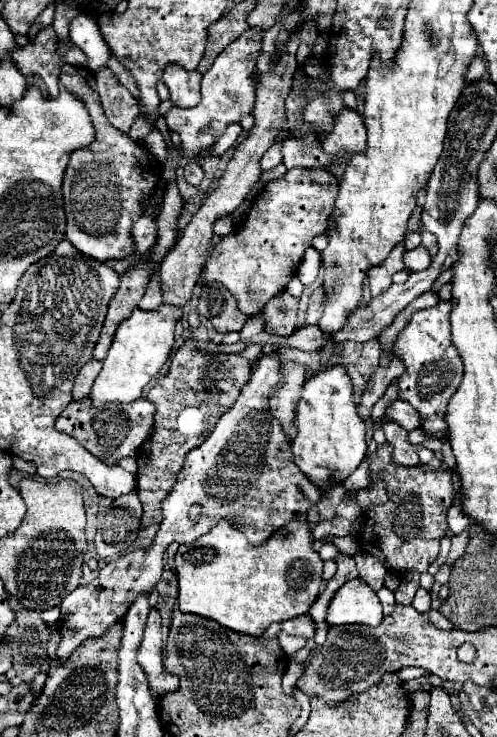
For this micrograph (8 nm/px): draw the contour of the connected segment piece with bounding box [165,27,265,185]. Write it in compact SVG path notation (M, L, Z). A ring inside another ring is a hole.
M249 27L237 41L229 43L211 69L203 77L201 85L201 103L191 109L181 109L181 107L171 107L165 113L167 127L171 131L177 131L181 135L181 155L187 157L191 163L187 163L184 175L192 185L199 185L204 178L203 169L199 165L199 159L203 153L207 153L213 143L225 133L225 127L231 123L239 123L241 117L253 113L255 105L255 67L257 67L257 57L261 53L261 41L265 37L263 29L253 29Z

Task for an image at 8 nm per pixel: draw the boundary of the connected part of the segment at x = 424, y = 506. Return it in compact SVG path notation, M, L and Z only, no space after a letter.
M387 443L383 447L377 447L377 453L371 457L371 475L383 473L383 481L387 485L389 501L379 507L367 509L367 521L363 533L357 537L363 551L375 555L389 571L419 571L425 573L427 565L437 559L439 555L439 541L447 533L447 509L453 501L453 483L451 483L451 471L425 471L421 467L403 467L391 463L391 451L393 447Z

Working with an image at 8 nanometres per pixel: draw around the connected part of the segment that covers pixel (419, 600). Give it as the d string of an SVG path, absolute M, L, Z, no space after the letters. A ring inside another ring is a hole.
M419 587L419 589L417 589L417 593L415 593L415 599L413 599L413 607L415 607L415 609L419 609L419 613L425 613L425 611L429 609L429 605L431 605L429 591L425 591L423 587Z

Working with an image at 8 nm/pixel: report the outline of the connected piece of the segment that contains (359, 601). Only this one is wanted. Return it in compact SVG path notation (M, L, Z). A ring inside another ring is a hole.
M351 579L347 581L331 599L327 609L327 623L329 625L379 625L383 619L381 601L377 601L377 593L363 581Z

